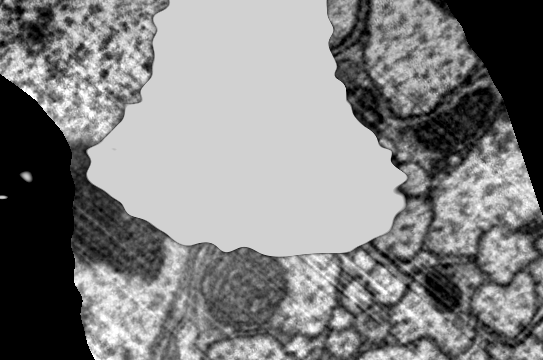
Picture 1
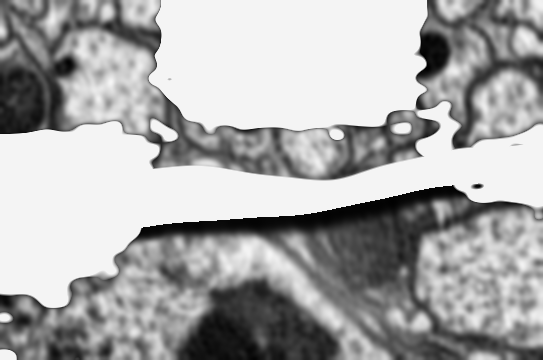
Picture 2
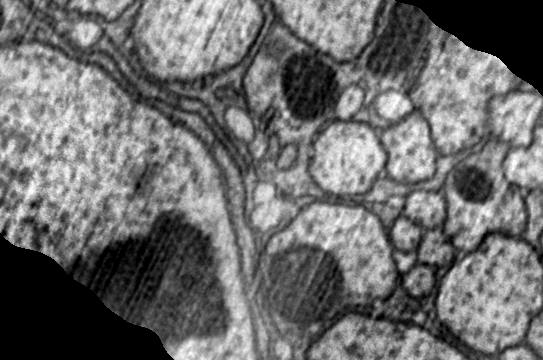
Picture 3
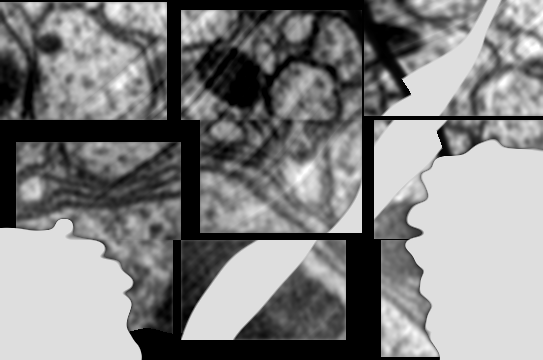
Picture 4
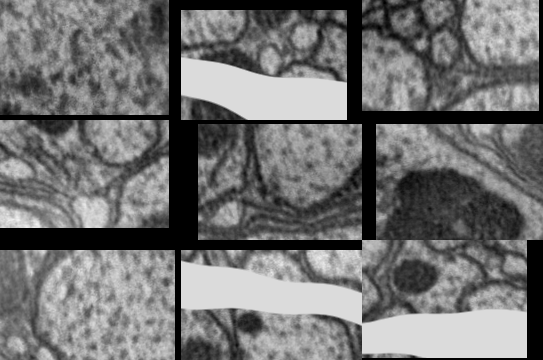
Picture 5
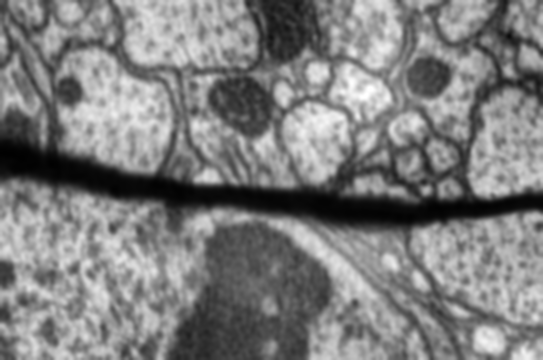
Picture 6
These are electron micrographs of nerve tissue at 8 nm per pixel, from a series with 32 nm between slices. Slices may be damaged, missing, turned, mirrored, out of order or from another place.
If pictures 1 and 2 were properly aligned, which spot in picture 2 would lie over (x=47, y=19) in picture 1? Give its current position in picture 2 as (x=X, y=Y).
(x=51, y=334)

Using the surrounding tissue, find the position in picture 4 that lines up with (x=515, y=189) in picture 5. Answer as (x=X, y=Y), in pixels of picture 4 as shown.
(x=335, y=272)

